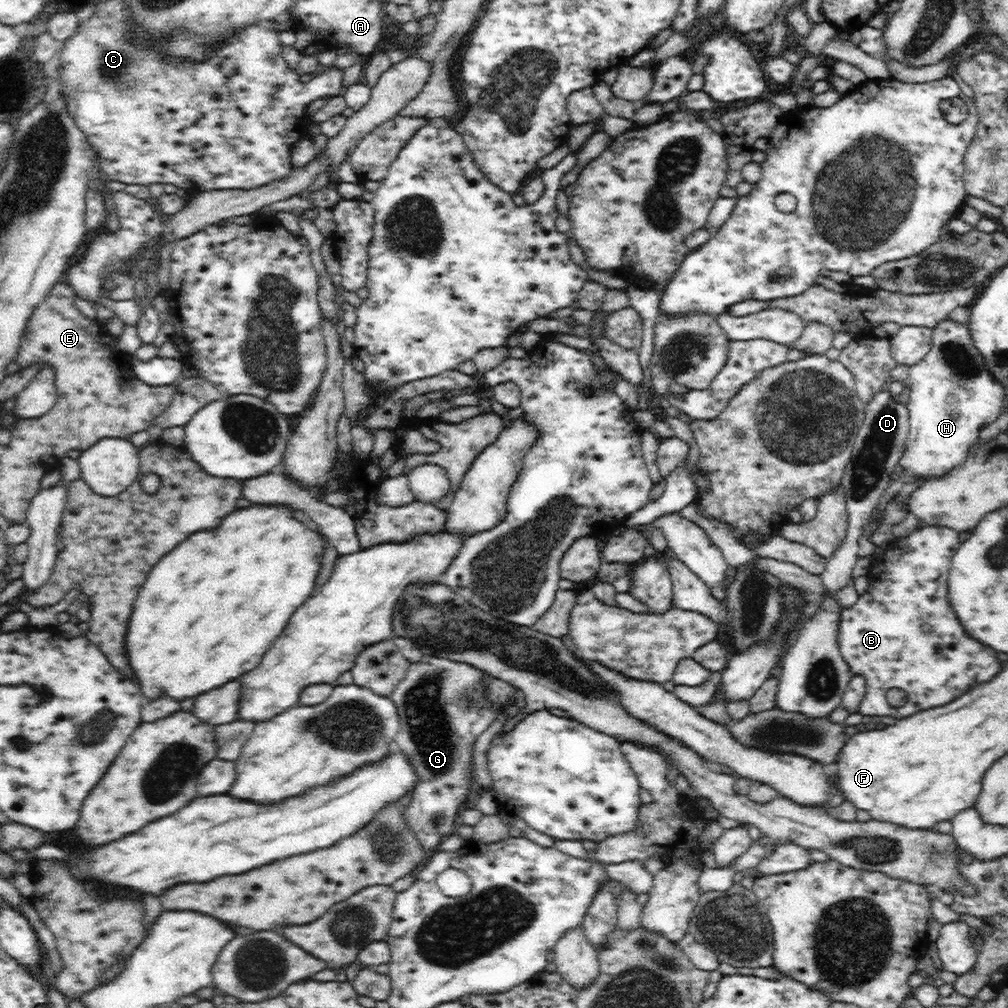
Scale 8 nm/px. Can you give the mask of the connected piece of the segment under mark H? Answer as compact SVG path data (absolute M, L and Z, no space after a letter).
M950 318L938 321L932 328L932 350L924 358L909 366L908 389L906 390L905 405L909 410L909 432L905 442L905 450L900 457L898 466L910 468L920 480L930 476L944 476L954 467L959 468L966 458L970 444L978 442L980 430L992 424L1002 410L1004 404L1004 388L999 380L988 372L979 348L972 340L969 328L965 323L956 322Z

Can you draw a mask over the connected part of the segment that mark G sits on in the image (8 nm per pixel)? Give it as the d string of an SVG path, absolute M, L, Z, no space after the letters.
M423 655L420 662L411 662L408 665L406 676L401 679L390 696L400 718L400 730L395 736L395 745L408 756L410 765L414 767L416 776L420 778L412 792L409 805L402 809L405 825L424 850L434 851L440 842L454 833L460 804L468 798L468 792L470 792L474 742L500 714L499 711L489 710L487 698L485 698L486 689L481 684L485 676L486 673L475 666Z

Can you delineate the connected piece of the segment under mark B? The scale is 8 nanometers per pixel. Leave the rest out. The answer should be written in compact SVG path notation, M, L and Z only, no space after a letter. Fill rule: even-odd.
M920 527L917 533L882 546L883 553L872 560L871 571L866 575L869 580L868 590L858 597L853 606L839 610L839 651L848 663L851 674L863 676L867 684L865 698L858 710L860 714L904 719L949 704L960 694L966 694L972 686L988 682L994 678L994 674L1000 672L1002 662L996 658L996 652L972 640L960 626L959 618L951 607L947 576L951 567L951 556L960 545L957 530ZM892 688L903 690L908 697L901 708L894 708L887 702L886 694Z

